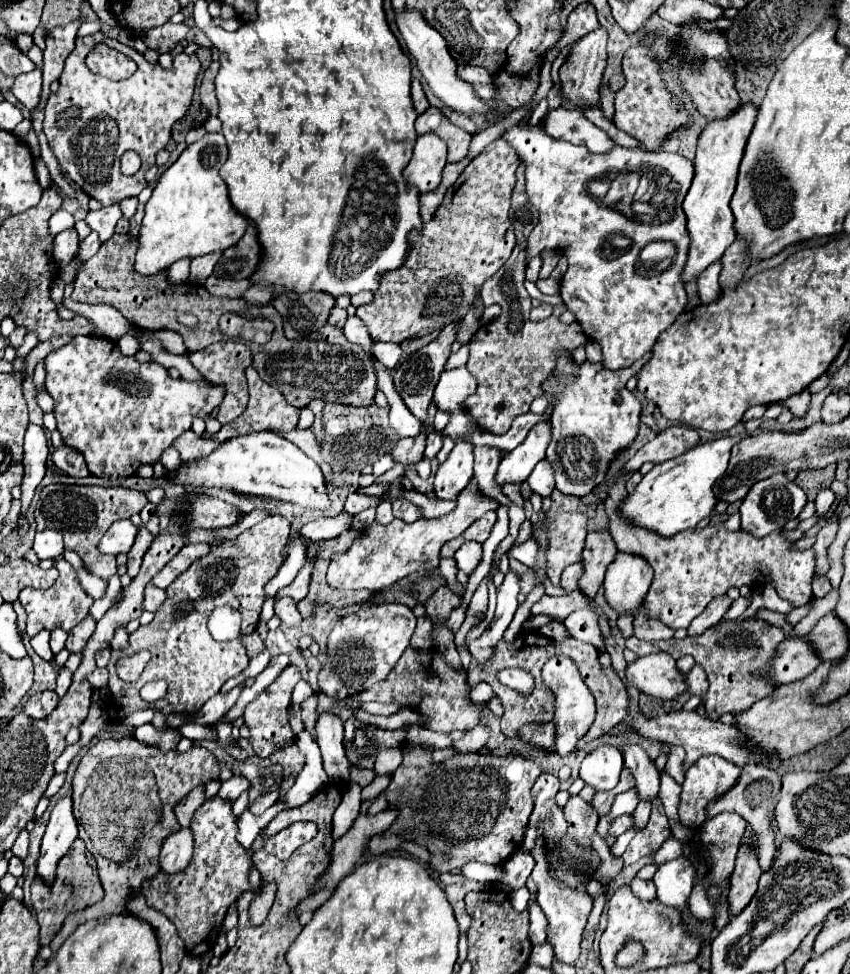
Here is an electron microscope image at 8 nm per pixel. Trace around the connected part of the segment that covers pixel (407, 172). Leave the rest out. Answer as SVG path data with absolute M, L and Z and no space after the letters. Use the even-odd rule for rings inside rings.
M422 135L414 145L414 157L402 171L404 181L420 193L434 191L440 185L446 165L446 143L438 135Z

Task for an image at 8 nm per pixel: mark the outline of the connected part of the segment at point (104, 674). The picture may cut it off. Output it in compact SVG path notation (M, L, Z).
M96 669L94 673L88 675L88 681L90 681L92 687L102 689L102 687L108 683L108 671L106 671L106 669Z

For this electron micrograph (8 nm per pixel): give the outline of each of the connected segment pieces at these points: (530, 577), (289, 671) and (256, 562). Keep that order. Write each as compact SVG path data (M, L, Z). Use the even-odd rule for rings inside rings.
M510 559L510 567L522 575L520 603L524 603L524 601L526 601L526 595L530 593L530 587L534 587L534 583L536 583L536 571L534 571L532 567L528 567L528 565L524 565L524 563L520 563L520 561L516 561L516 559Z
M288 665L268 689L264 689L252 703L246 705L244 721L250 729L250 745L258 757L270 757L272 753L292 745L294 733L288 725L288 705L290 705L290 693L298 681L300 681L300 669L296 665Z
M272 515L264 519L260 527L244 531L236 539L214 539L210 541L210 553L196 559L192 567L182 573L168 589L168 599L156 613L150 625L140 627L130 635L130 647L124 649L124 655L138 653L140 649L148 649L152 653L150 663L146 665L142 677L136 683L124 683L116 675L116 661L122 651L112 651L112 659L108 663L110 671L110 691L114 703L120 711L116 711L116 719L128 717L136 709L160 709L164 713L196 713L210 697L214 697L220 687L230 679L240 675L250 659L244 653L244 647L238 641L218 643L212 639L206 621L216 607L230 605L242 613L242 631L252 633L258 625L260 607L264 603L264 585L276 575L282 565L282 547L286 545L290 535L290 521L282 515ZM164 679L168 683L166 697L154 703L146 703L140 697L140 689L152 681Z

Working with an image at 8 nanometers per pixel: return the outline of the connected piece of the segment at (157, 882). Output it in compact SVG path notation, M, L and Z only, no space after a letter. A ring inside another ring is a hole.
M218 795L206 799L194 813L190 829L194 831L194 855L190 865L176 875L158 871L158 875L144 881L142 893L148 907L164 913L176 925L178 935L186 943L186 951L200 957L214 947L230 903L244 891L250 891L248 871L252 863L246 849L236 841L238 817L232 813L232 803L228 799L220 799Z

